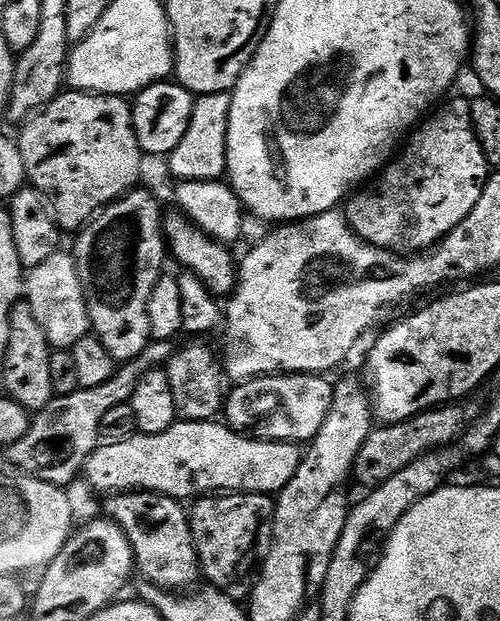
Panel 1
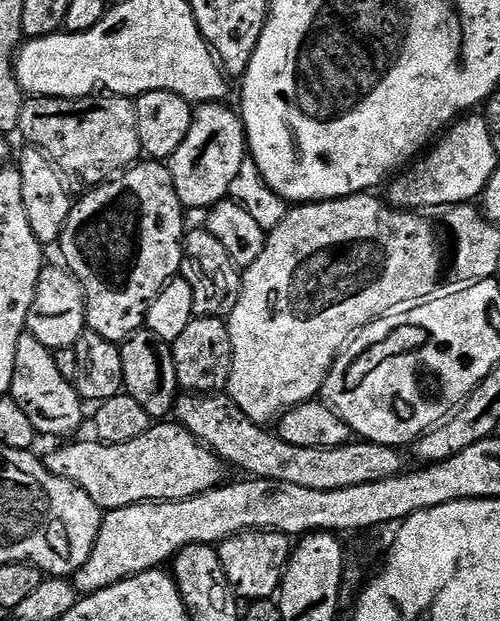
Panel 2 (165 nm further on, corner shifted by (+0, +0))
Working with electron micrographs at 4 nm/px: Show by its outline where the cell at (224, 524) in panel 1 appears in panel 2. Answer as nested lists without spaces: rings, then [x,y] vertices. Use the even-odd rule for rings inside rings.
[[[240,532],[218,545],[222,570],[241,601],[271,600],[279,593],[294,544],[281,532]]]

